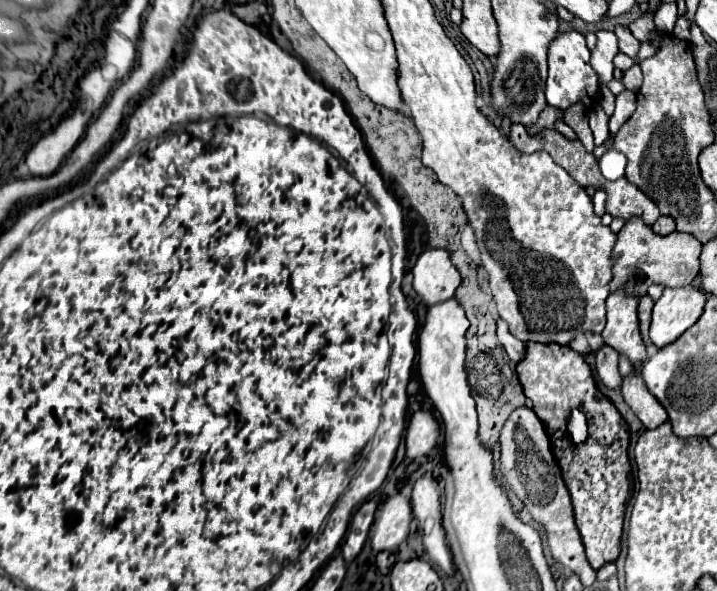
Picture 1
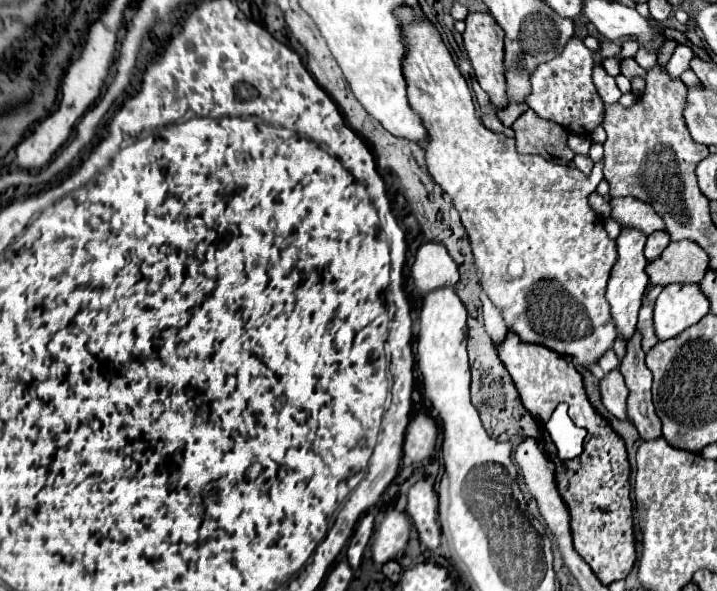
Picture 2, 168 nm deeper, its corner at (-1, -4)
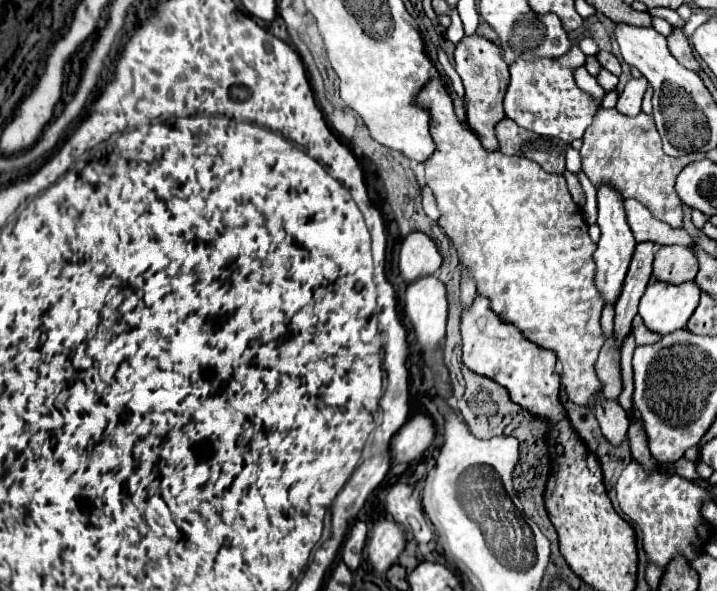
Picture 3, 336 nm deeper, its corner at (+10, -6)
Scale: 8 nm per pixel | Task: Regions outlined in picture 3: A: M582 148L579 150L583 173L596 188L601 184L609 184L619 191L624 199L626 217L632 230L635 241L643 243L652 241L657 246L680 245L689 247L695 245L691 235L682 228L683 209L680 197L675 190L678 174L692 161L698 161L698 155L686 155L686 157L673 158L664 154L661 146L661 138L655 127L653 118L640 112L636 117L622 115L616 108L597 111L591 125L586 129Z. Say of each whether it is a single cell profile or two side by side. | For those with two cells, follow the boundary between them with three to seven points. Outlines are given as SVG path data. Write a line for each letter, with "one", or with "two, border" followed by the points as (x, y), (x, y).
A: two, border (624, 200), (628, 197), (635, 198), (656, 218), (671, 226), (681, 228)

